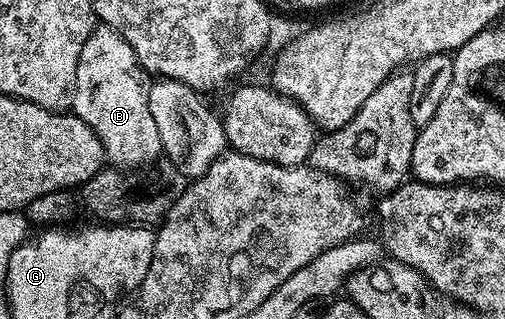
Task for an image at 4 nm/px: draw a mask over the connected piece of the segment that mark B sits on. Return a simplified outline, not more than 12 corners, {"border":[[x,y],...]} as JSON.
{"border":[[94,26],[71,111],[118,169],[162,158],[150,76]]}

